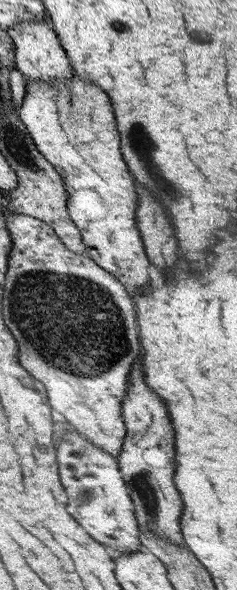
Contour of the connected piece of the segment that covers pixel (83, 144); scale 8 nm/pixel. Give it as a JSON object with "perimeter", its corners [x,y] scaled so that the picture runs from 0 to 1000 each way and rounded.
{"perimeter":[[[308,122],[291,136],[253,141],[101,136],[110,158],[93,164],[76,197],[127,229],[148,253],[228,283],[270,310],[287,331],[278,359],[338,392],[338,405],[363,419],[363,431],[414,453],[515,480],[532,497],[561,507],[561,498],[586,498],[586,492],[612,492],[633,485],[633,471],[616,459],[629,444],[574,386],[570,359],[582,346],[574,314],[506,259],[498,220],[464,183],[464,166],[388,137],[312,129]]]}

